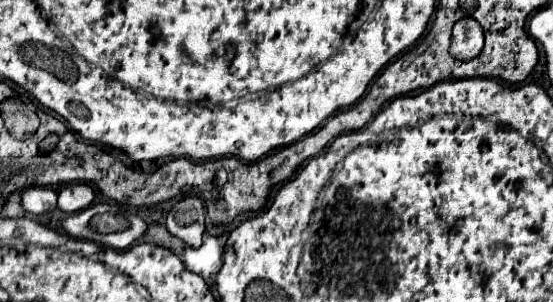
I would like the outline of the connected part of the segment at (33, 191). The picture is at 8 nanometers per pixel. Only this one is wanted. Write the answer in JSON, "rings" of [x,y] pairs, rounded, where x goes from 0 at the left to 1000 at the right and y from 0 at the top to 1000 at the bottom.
{"rings":[[[51,619],[40,639],[40,685],[51,705],[69,712],[69,705],[101,692],[101,659],[105,659],[105,639],[90,619]]]}

